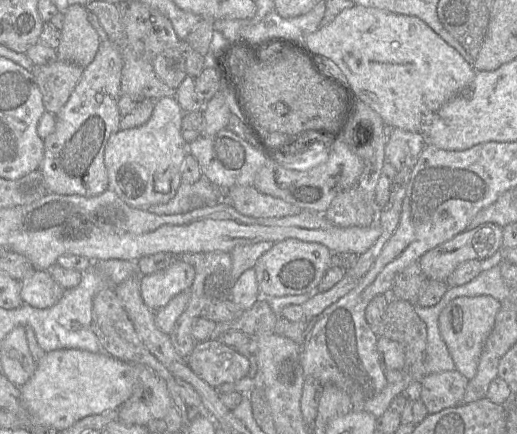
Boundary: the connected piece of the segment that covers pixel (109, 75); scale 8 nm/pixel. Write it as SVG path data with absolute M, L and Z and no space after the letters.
M108 39L100 42L93 61L87 65L81 79L75 86L66 104L56 114L54 132L45 143L44 158L40 170L45 178L49 192L60 195L81 195L92 197L102 194L109 188L109 177L105 166L105 148L110 136L120 130L118 99L121 93L123 61L117 47Z

